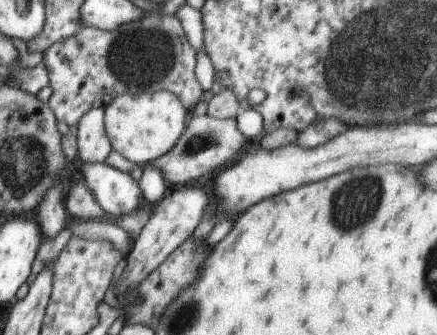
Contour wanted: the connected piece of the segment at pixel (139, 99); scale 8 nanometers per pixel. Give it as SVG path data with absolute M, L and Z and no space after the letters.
M167 90L135 95L122 94L106 107L105 113L111 149L138 166L148 165L171 152L182 139L191 117L191 112L183 105L182 99Z

